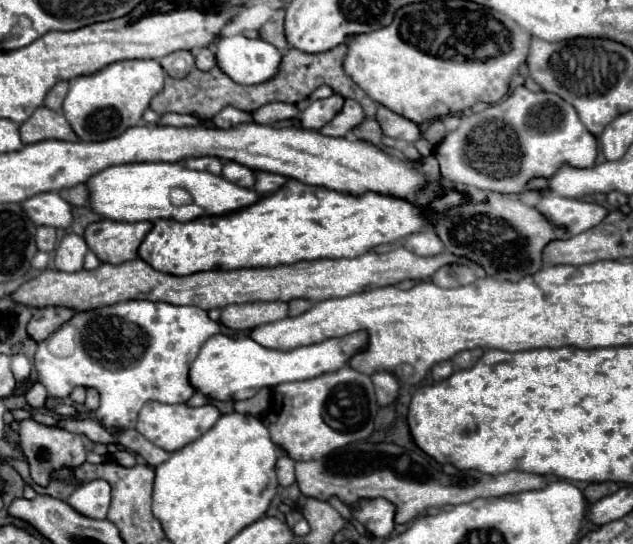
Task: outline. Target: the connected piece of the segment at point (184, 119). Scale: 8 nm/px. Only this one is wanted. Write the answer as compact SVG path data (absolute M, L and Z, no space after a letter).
M163 114L159 124L165 124L165 126L197 126L201 122L189 114Z

